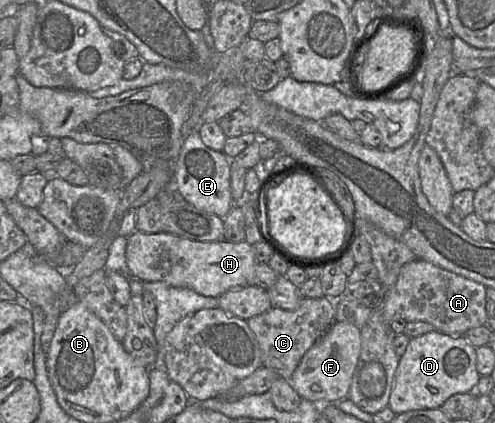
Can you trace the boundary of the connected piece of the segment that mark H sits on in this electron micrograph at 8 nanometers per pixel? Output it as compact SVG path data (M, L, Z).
M135 230L126 245L128 277L143 282L163 282L216 297L234 288L251 284L256 265L253 248L245 241L199 242L168 233L143 233Z

